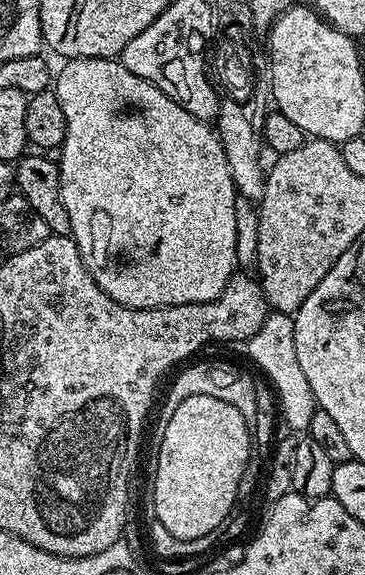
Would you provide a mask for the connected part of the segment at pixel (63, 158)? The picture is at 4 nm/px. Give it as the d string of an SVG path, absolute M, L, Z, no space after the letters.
M77 58L76 60L67 60L64 68L54 73L53 91L57 102L61 102L61 111L65 114L65 138L57 152L57 163L59 165L59 185L61 186L61 202L65 202L65 210L69 214L69 226L71 227L70 237L75 241L75 245L79 247L81 258L85 262L85 266L89 270L89 274L93 278L93 282L97 282L97 286L101 286L101 290L105 290L105 294L109 294L109 298L113 298L117 302L121 302L130 308L164 308L165 306L181 306L182 304L200 304L201 302L209 302L215 300L223 293L225 286L231 280L231 277L237 272L237 189L233 182L233 174L229 170L229 162L227 155L223 149L223 143L219 140L219 133L208 121L193 118L193 114L189 114L189 110L185 110L181 106L177 106L177 102L173 102L173 98L169 98L155 84L150 84L145 78L137 78L137 74L133 74L130 70L125 70L125 66L120 64L115 58Z

